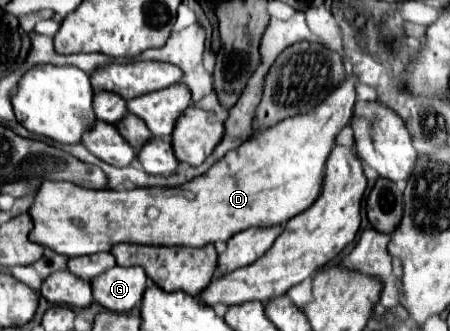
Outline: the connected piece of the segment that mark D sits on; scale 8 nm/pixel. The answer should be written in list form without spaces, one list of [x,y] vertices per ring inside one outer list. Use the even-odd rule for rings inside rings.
[[[355,76],[345,78],[313,112],[285,118],[259,132],[237,150],[227,152],[205,174],[175,188],[91,190],[71,182],[41,184],[29,208],[35,224],[29,240],[73,258],[109,252],[119,242],[199,248],[209,242],[229,240],[251,226],[285,224],[319,196],[325,160],[335,146],[337,134],[353,116],[355,80]],[[151,206],[159,210],[159,216],[147,216]]]

